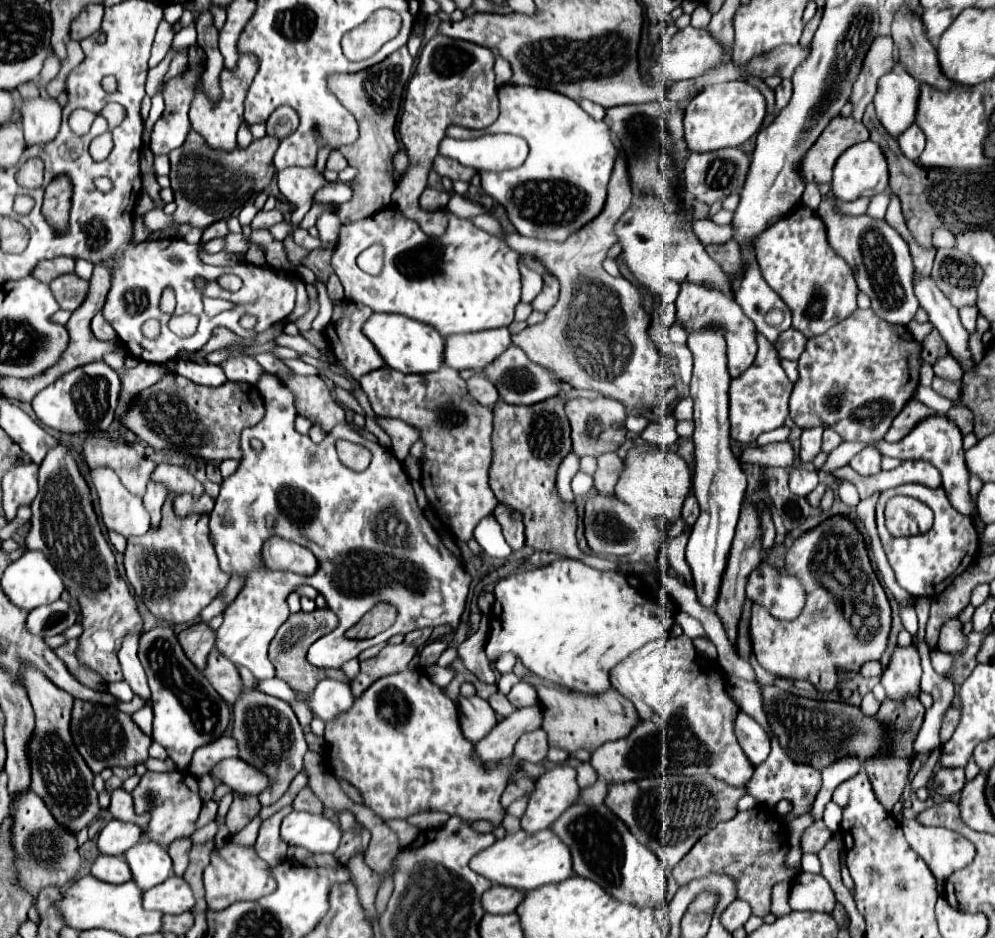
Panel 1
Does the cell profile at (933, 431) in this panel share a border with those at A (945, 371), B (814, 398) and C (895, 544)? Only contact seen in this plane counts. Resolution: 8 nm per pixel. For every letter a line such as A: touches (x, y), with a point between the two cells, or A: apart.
A: apart
B: touches (878, 439)
C: touches (952, 504)

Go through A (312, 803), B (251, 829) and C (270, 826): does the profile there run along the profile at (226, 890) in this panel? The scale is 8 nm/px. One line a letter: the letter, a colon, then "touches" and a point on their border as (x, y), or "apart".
A: apart
B: touches (240, 843)
C: touches (261, 857)

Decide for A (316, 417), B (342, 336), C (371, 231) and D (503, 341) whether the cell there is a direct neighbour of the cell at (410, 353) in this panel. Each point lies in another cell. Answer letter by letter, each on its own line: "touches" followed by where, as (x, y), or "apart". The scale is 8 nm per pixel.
A: apart
B: touches (371, 341)
C: touches (412, 319)
D: touches (443, 350)

